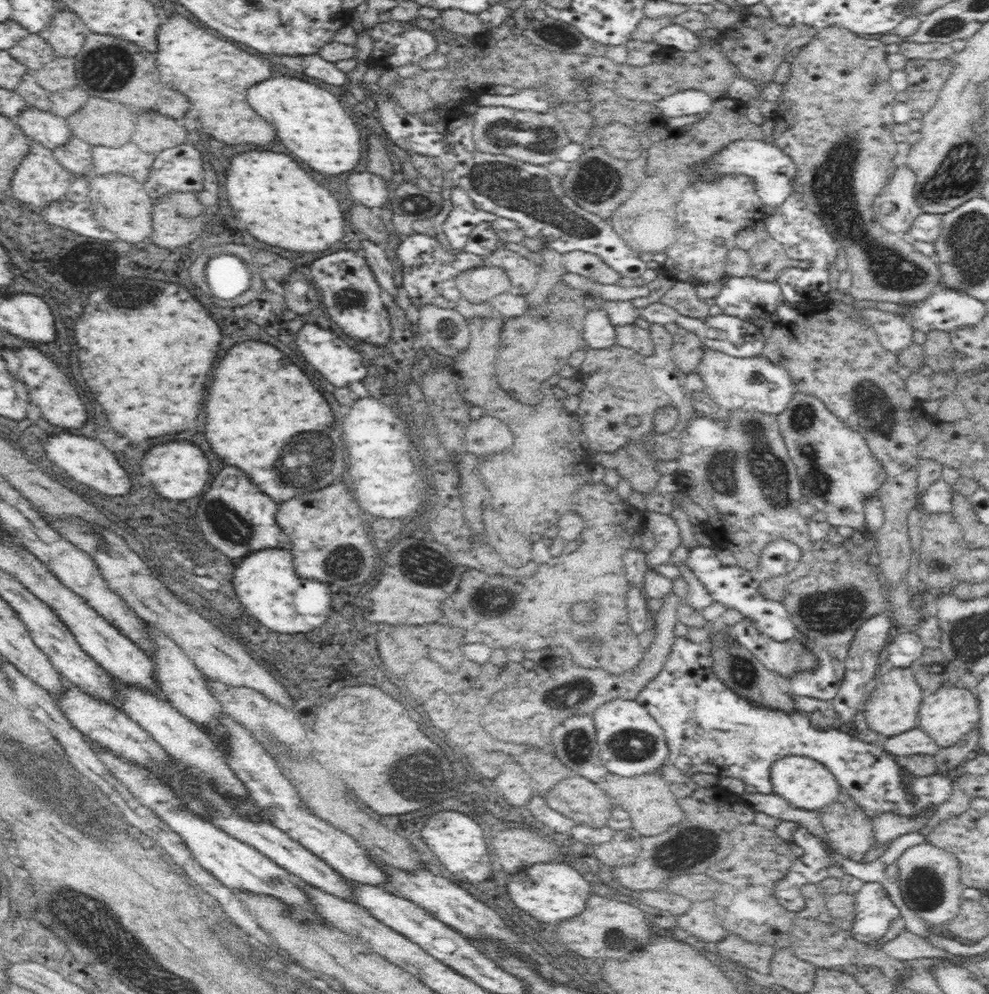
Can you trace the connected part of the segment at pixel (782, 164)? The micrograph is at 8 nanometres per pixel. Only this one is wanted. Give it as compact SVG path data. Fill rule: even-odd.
M738 140L730 143L726 148L716 152L705 160L705 167L697 168L706 176L715 173L730 175L732 173L746 174L752 177L758 196L762 198L766 216L770 216L778 205L781 205L795 192L794 182L797 178L796 164L774 143L758 140Z

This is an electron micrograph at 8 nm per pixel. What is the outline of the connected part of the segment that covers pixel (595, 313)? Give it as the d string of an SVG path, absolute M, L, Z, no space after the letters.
M600 308L586 312L583 329L583 337L590 349L605 349L615 344L615 326Z

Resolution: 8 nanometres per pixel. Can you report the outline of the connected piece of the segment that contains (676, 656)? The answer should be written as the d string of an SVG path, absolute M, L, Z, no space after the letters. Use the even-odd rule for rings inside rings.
M677 637L663 670L654 680L647 683L635 700L645 706L650 716L663 728L668 753L670 753L667 755L667 762L678 768L684 776L691 777L698 772L707 772L718 778L725 776L738 778L745 784L754 786L757 792L772 794L774 785L770 781L770 766L780 758L794 755L807 756L821 762L838 779L841 788L871 819L886 812L912 818L922 814L926 808L944 804L952 796L951 774L922 777L906 773L906 769L881 748L879 743L860 742L858 738L840 731L835 726L816 730L809 714L799 709L796 711L770 709L770 707L754 705L738 696L713 673L713 659L707 642L694 643L686 637ZM904 775L908 777L906 784L903 784L902 780Z

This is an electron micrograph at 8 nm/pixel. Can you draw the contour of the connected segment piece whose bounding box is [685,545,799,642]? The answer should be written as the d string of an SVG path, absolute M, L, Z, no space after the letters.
M699 545L689 550L685 562L698 580L706 587L708 593L715 602L724 604L726 607L738 610L745 618L752 620L762 634L773 638L777 642L796 640L798 628L792 623L790 614L782 603L772 601L760 595L760 583L752 577L754 571L742 570L737 566L722 564L712 547Z

